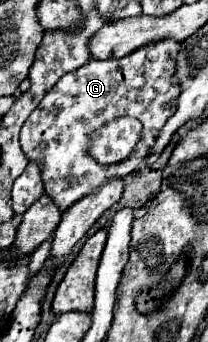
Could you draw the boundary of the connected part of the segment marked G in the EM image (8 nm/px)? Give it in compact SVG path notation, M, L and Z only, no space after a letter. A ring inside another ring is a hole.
M161 39L135 49L123 59L89 59L77 71L63 75L29 115L21 129L21 147L29 159L37 159L41 163L45 193L53 199L61 213L107 181L125 179L137 171L139 163L155 145L161 127L177 109L177 97L181 93L181 85L175 79L179 49L179 41ZM121 115L139 117L143 123L141 137L127 159L113 165L97 165L97 161L93 161L93 157L85 151L89 135L95 127L101 127L101 123L109 123L109 119L117 119Z

